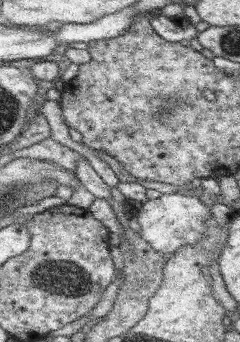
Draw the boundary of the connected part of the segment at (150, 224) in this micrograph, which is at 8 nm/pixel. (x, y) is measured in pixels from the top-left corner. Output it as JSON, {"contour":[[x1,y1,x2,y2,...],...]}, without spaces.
{"contour":[[174,192,164,194,160,199,142,203,136,215,140,224,140,236,156,251,167,255,175,254,178,249,188,244,196,244,205,236,207,219,215,212,215,207,208,208,198,196,184,196]]}

